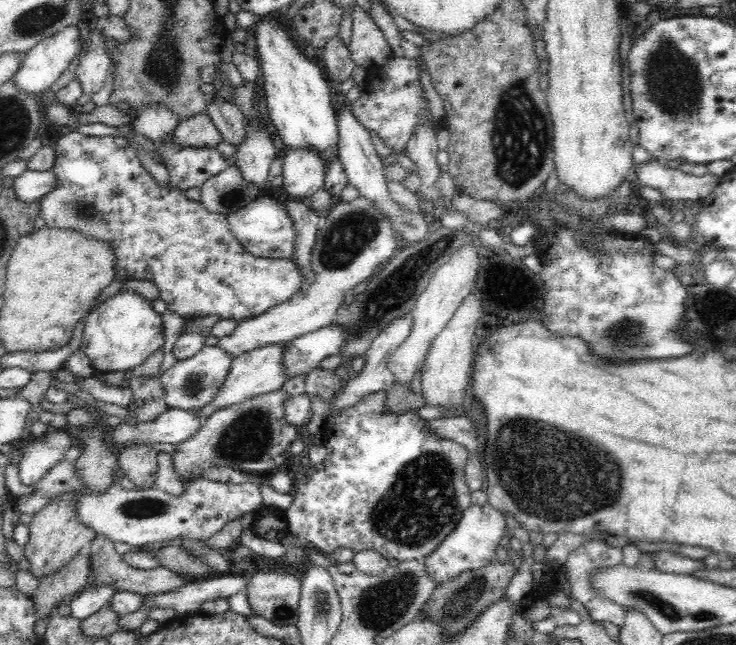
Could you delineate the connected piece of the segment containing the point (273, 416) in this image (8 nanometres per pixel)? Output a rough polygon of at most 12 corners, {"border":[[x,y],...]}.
{"border":[[281,387],[229,404],[172,454],[184,485],[215,465],[268,474],[301,432]]}

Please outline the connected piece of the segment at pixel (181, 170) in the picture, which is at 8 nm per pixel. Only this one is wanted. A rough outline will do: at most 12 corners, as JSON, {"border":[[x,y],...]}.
{"border":[[172,132],[155,145],[169,182],[201,188],[227,167],[216,147],[178,147]]}

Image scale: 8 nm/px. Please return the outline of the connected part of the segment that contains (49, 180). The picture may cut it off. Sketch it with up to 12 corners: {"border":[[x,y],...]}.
{"border":[[26,169],[12,184],[16,199],[34,202],[56,188],[54,171]]}

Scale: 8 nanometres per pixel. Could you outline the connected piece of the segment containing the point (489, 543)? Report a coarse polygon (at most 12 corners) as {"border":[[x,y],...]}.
{"border":[[471,504],[425,559],[440,586],[496,558],[506,520]]}

